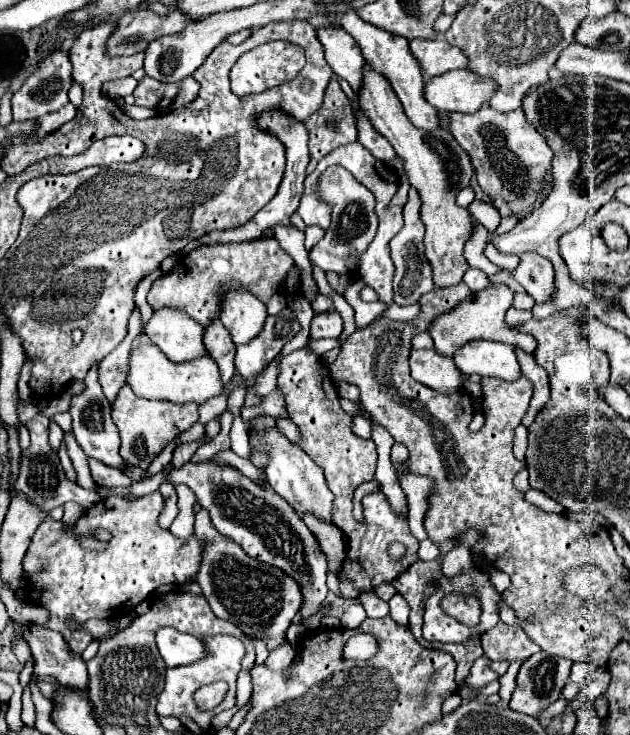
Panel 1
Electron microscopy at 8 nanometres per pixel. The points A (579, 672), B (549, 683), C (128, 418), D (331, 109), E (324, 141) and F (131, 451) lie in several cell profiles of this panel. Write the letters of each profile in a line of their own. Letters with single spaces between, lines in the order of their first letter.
A
B
C F
D E

